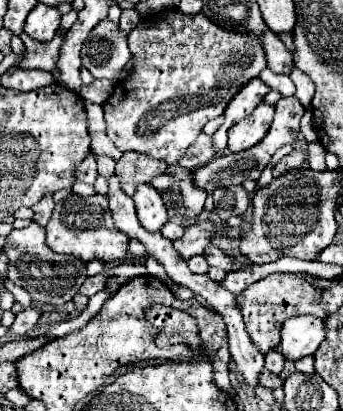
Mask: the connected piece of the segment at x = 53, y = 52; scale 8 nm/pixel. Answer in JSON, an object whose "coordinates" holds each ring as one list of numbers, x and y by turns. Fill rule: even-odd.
{"coordinates":[[57,30,57,34,53,36,53,42,38,42,26,33,21,34,20,38,27,48,21,68,47,70,57,78,57,54,61,54,61,42,65,40,65,34]]}

